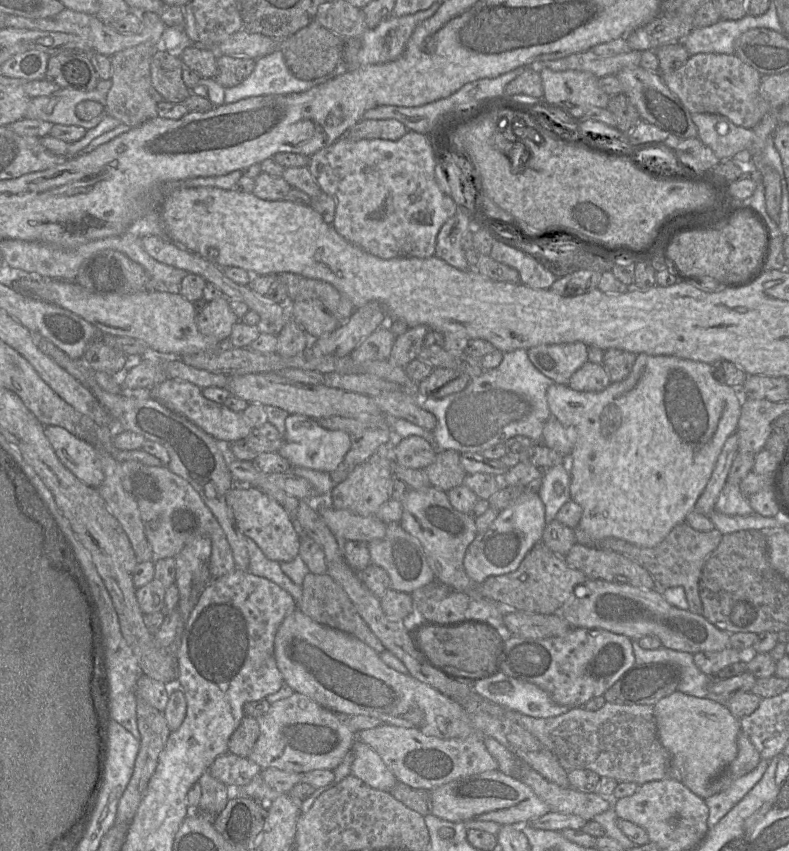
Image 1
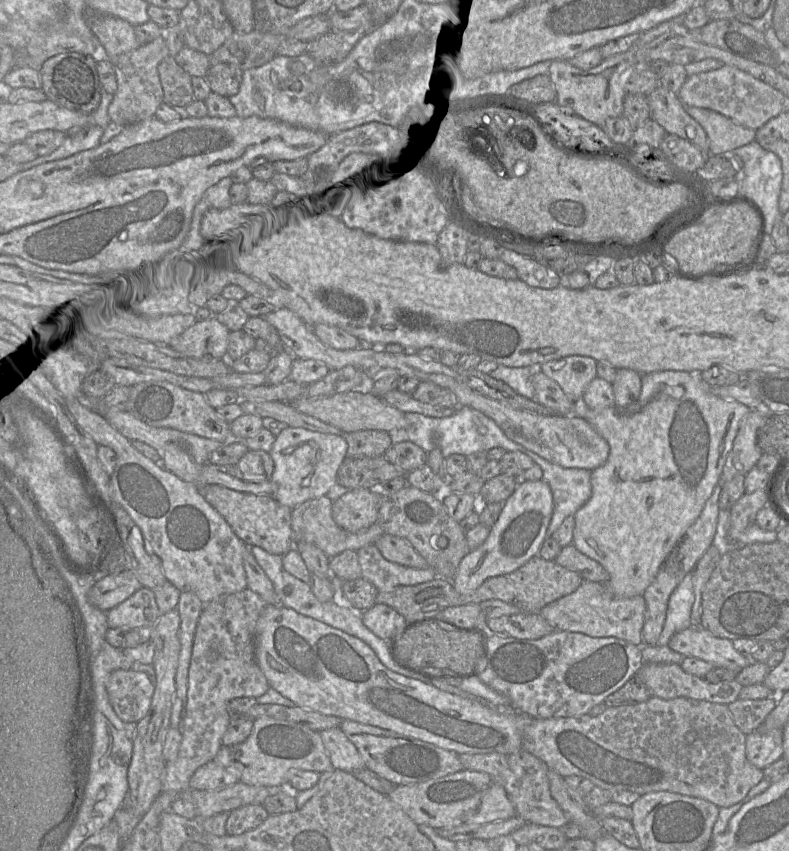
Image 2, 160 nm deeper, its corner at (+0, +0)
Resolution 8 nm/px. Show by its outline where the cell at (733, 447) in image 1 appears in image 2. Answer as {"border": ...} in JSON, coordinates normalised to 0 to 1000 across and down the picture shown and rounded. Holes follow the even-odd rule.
{"border":[[[914,563],[906,571],[905,577],[885,608],[885,610],[872,620],[864,636],[853,645],[848,653],[839,662],[829,683],[819,691],[815,702],[819,707],[816,734],[814,738],[814,753],[821,758],[831,758],[840,740],[844,729],[844,720],[848,703],[867,678],[880,670],[887,656],[904,639],[909,623],[911,605],[911,584],[915,577]]]}

